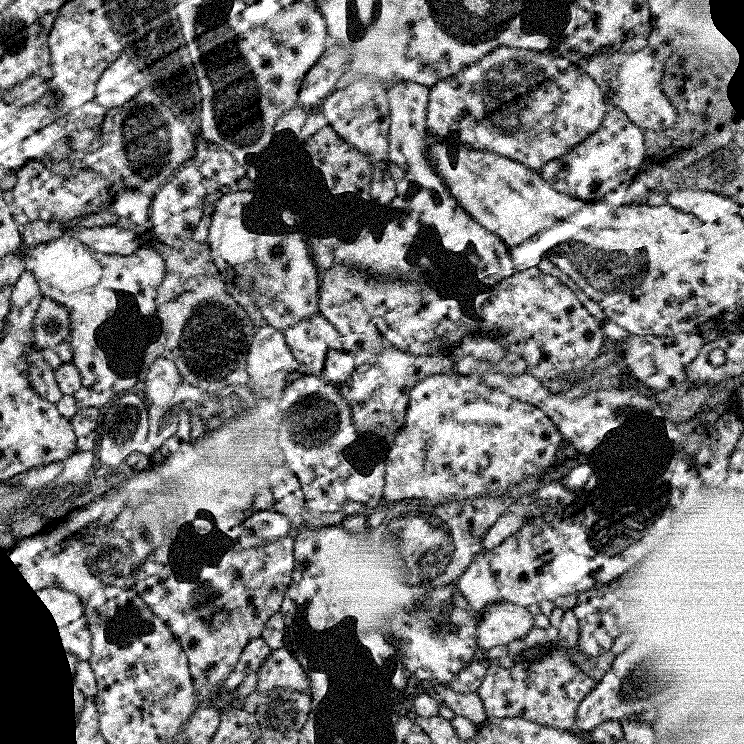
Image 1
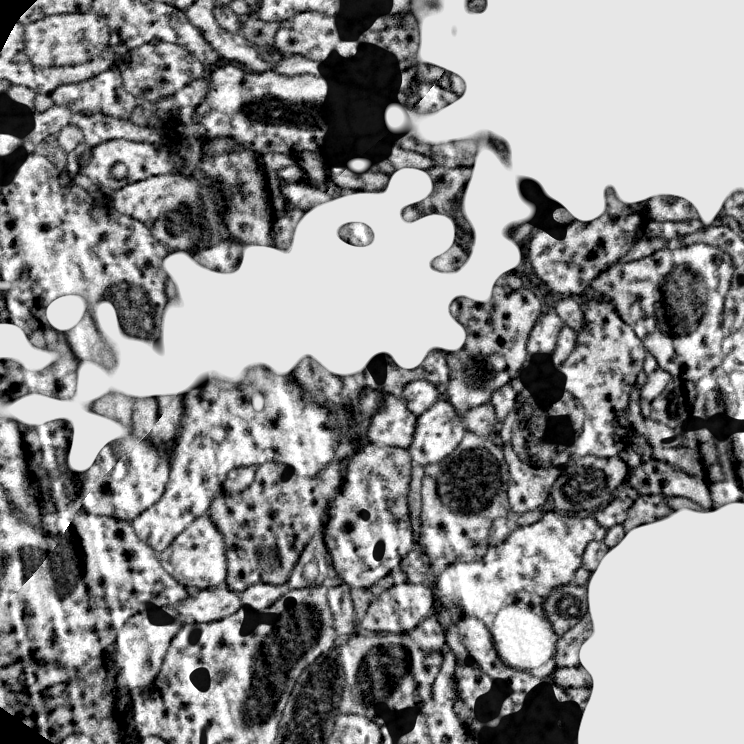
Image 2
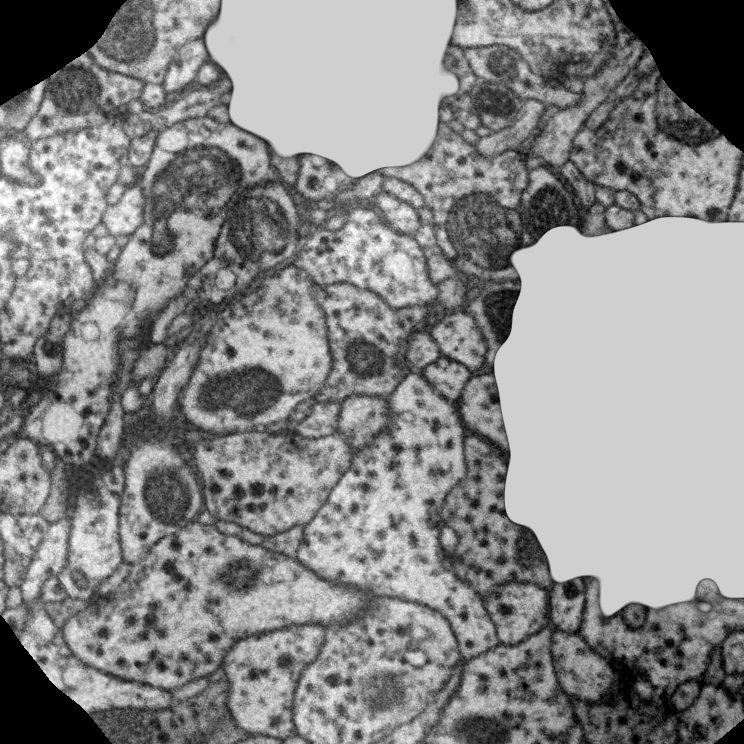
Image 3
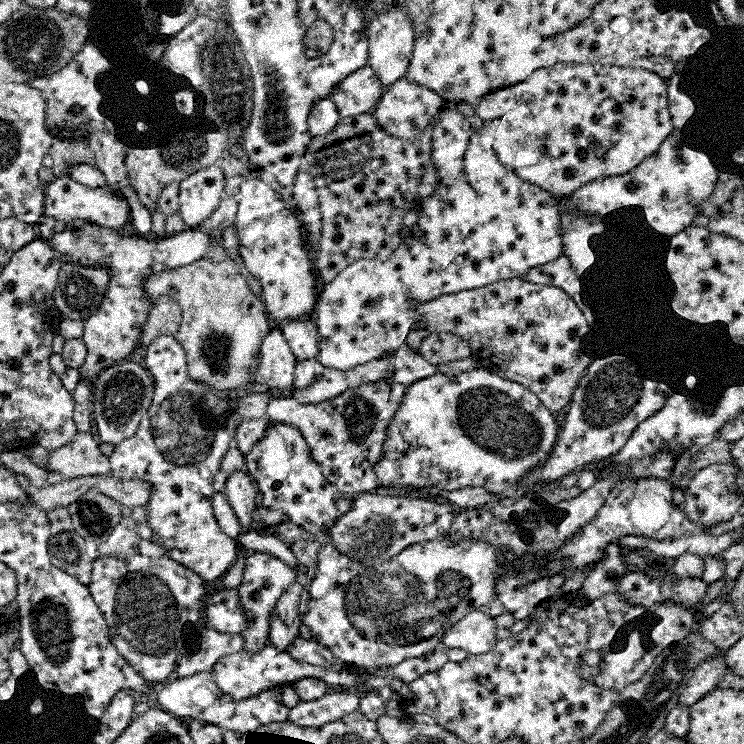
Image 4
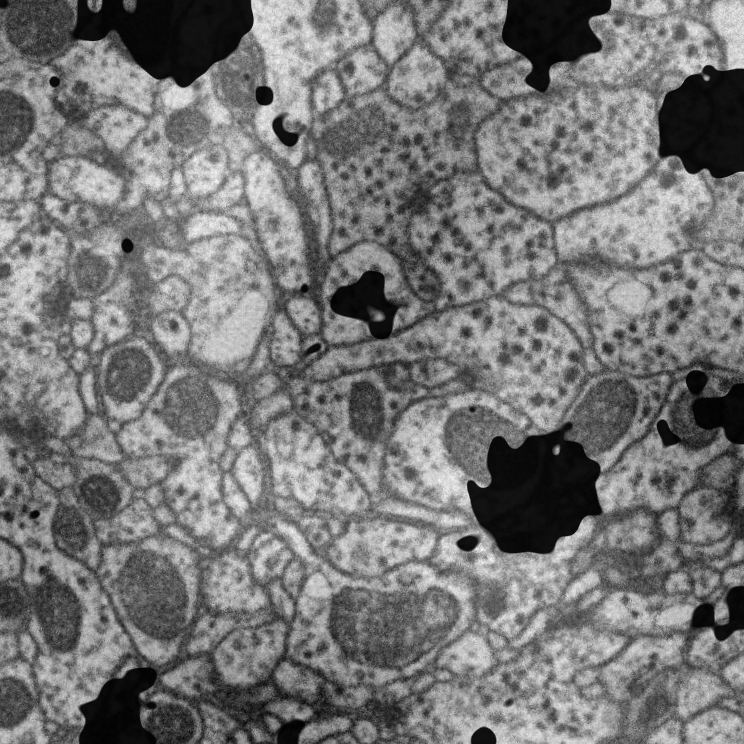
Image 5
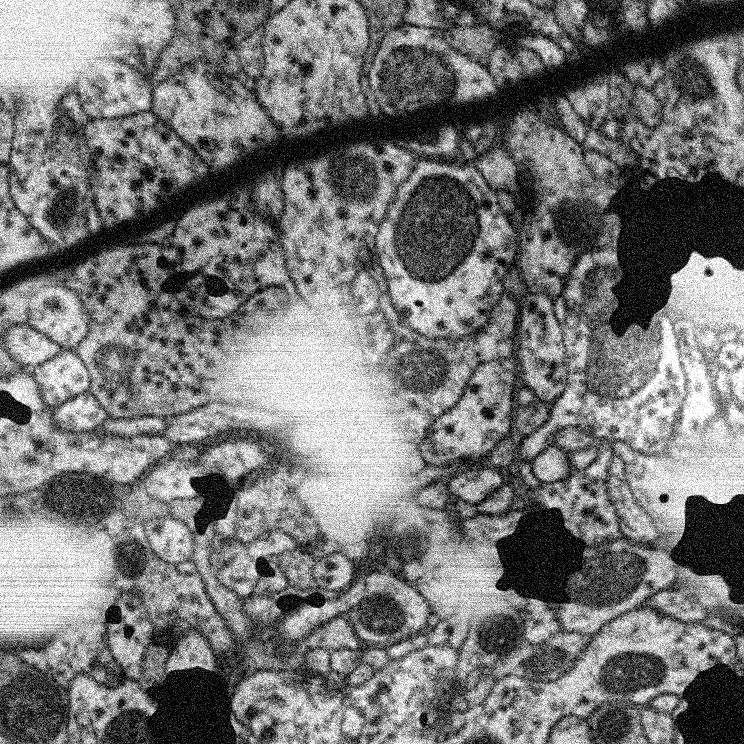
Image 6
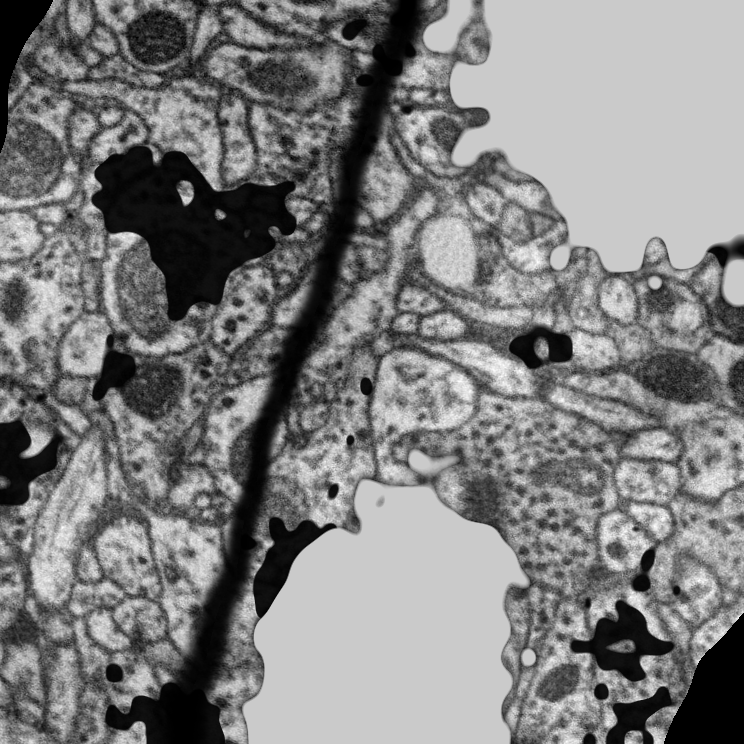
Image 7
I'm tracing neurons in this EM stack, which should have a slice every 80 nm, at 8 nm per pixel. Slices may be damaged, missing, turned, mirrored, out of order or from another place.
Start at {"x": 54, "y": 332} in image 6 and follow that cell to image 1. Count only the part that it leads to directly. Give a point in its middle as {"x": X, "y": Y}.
{"x": 359, "y": 114}

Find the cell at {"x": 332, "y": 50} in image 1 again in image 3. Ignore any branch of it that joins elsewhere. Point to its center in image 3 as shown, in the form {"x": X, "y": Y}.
{"x": 564, "y": 609}

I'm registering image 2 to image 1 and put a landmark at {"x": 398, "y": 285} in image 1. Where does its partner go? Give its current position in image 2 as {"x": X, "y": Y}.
{"x": 289, "y": 398}

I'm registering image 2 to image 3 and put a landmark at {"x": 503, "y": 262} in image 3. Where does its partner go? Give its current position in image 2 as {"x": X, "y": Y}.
{"x": 524, "y": 455}

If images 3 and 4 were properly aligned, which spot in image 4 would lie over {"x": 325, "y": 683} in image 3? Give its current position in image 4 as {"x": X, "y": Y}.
{"x": 617, "y": 143}

